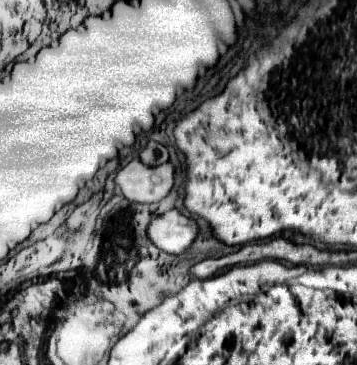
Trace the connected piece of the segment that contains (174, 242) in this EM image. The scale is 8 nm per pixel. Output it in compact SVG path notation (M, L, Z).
M169 210L163 216L153 218L147 236L167 254L183 254L199 238L199 224L179 210Z

